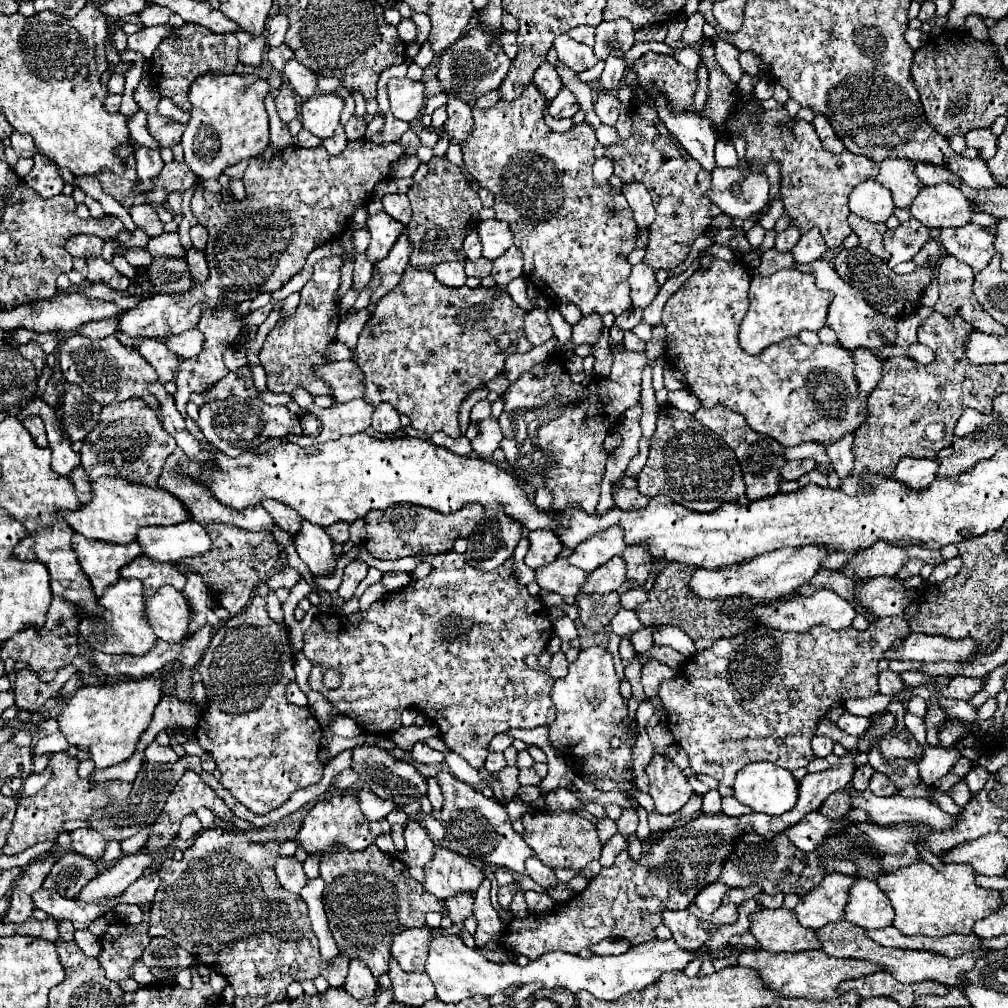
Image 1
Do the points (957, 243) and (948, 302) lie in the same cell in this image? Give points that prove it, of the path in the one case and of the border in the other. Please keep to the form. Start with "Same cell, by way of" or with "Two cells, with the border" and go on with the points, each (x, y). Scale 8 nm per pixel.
Two cells, with the border (945, 253), (952, 254), (957, 260), (968, 264), (975, 272)

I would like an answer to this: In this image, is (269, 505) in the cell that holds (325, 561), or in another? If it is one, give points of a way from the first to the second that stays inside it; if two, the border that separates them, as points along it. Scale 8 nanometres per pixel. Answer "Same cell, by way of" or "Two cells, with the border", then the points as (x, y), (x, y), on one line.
Two cells, with the border (294, 537), (296, 536), (296, 533), (299, 533), (300, 525), (302, 525), (304, 520)

